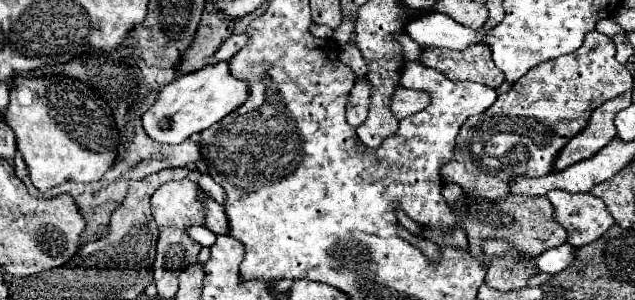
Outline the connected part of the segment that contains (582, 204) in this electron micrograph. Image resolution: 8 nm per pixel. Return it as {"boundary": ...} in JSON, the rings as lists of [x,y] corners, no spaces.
{"boundary":[[[558,189],[546,193],[546,197],[554,205],[556,221],[568,229],[568,243],[574,247],[600,239],[614,225],[606,205],[590,193],[564,193]]]}

